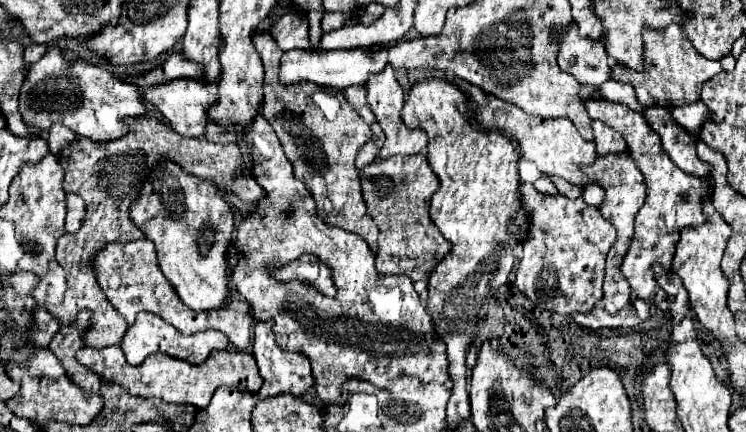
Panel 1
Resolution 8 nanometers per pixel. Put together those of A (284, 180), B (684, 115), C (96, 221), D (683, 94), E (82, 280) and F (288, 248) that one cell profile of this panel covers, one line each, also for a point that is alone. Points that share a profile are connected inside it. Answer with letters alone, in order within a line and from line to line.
A F
B
C E
D

